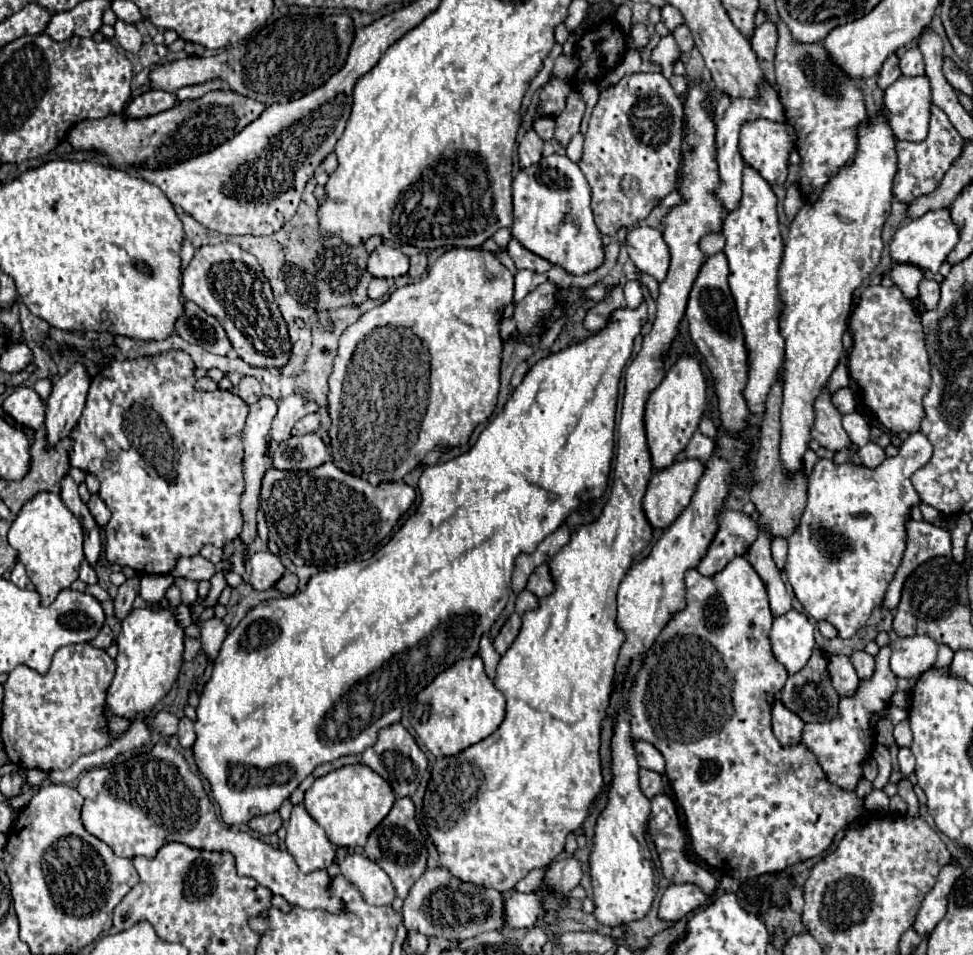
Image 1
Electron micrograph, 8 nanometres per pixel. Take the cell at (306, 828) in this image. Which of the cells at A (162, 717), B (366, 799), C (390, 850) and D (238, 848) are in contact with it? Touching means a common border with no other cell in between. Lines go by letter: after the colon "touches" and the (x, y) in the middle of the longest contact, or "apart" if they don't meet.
A: apart
B: touches (319, 825)
C: apart
D: touches (297, 862)

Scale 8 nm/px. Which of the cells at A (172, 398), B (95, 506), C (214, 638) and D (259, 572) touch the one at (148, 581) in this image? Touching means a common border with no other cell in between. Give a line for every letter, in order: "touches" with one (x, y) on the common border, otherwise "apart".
A: touches (155, 574)
B: apart
C: apart
D: apart

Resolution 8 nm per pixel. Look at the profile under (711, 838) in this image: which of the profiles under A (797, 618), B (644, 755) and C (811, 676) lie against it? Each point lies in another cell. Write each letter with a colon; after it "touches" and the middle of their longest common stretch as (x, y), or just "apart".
A: touches (773, 653)
B: touches (657, 750)
C: touches (783, 685)

